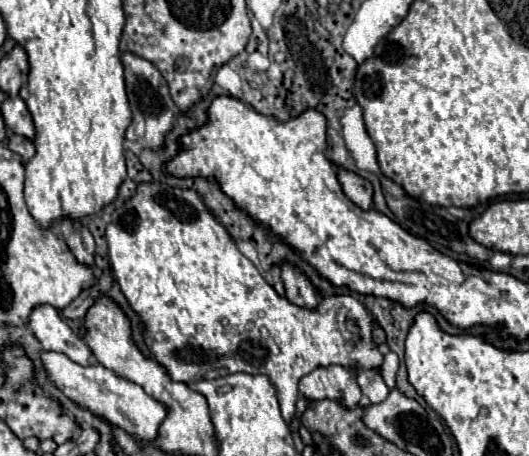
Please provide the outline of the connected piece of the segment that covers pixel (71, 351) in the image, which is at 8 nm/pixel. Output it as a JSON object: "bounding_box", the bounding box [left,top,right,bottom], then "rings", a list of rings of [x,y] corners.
{"bounding_box":[29,305,91,365],"rings":[[[37,305],[29,315],[29,329],[37,335],[45,351],[57,351],[79,365],[89,365],[91,349],[69,329],[55,307]]]}

